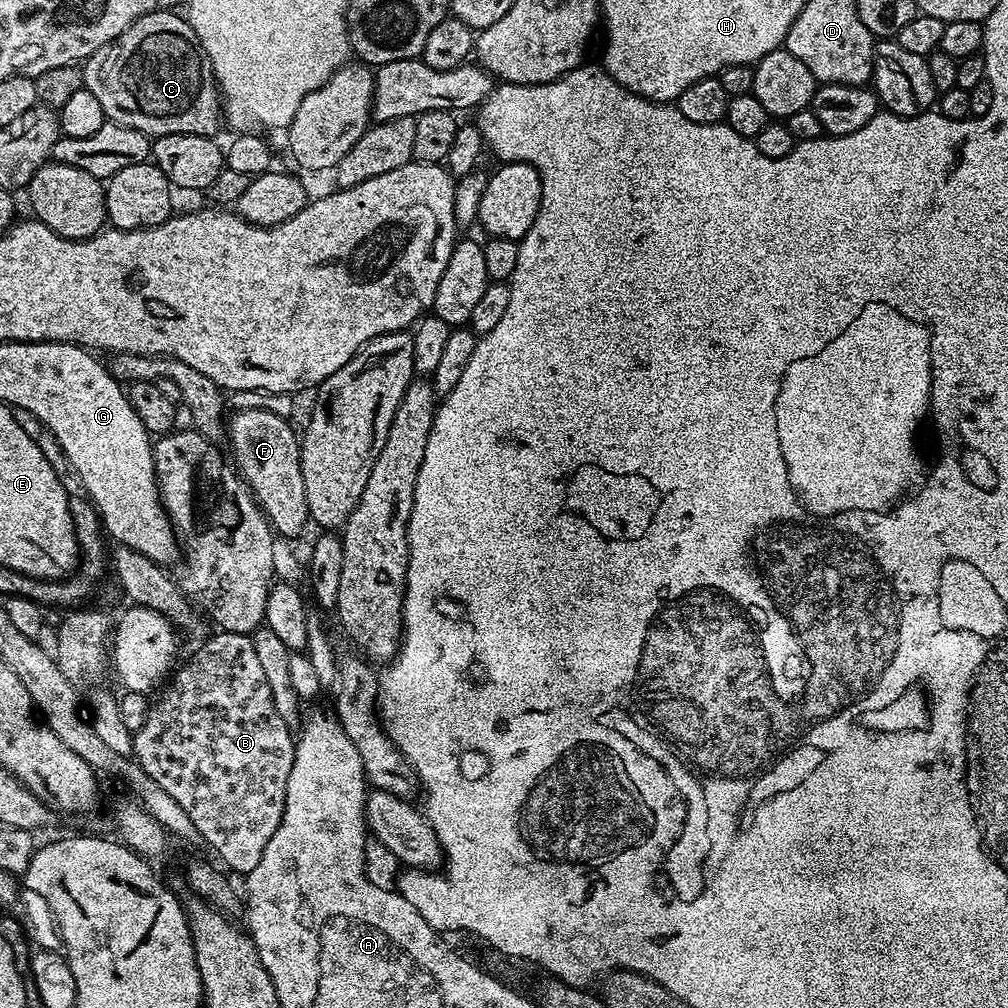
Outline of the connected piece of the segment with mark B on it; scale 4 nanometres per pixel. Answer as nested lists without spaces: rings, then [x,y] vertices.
[[[223,630],[217,631],[215,634],[217,636],[210,637],[193,654],[189,664],[182,665],[183,663],[181,663],[171,673],[170,679],[167,681],[168,689],[161,694],[157,704],[155,701],[149,707],[146,722],[142,722],[142,726],[134,733],[133,757],[140,763],[142,770],[146,770],[146,774],[150,774],[150,778],[154,778],[154,782],[158,782],[158,786],[162,786],[162,790],[166,790],[166,794],[170,794],[170,798],[174,798],[174,802],[178,802],[178,806],[182,806],[182,810],[186,810],[186,814],[190,814],[190,822],[194,822],[194,826],[198,826],[198,834],[202,834],[204,844],[212,847],[224,859],[223,867],[229,873],[247,874],[250,870],[254,870],[254,866],[258,866],[258,861],[262,858],[262,850],[266,850],[266,842],[270,842],[270,838],[274,838],[274,830],[278,830],[278,826],[282,822],[282,810],[286,806],[286,782],[290,782],[290,766],[294,766],[296,746],[293,729],[282,718],[282,714],[278,714],[278,710],[274,710],[270,682],[266,682],[266,670],[262,670],[262,665],[258,663],[258,654],[254,651],[251,635]]]

